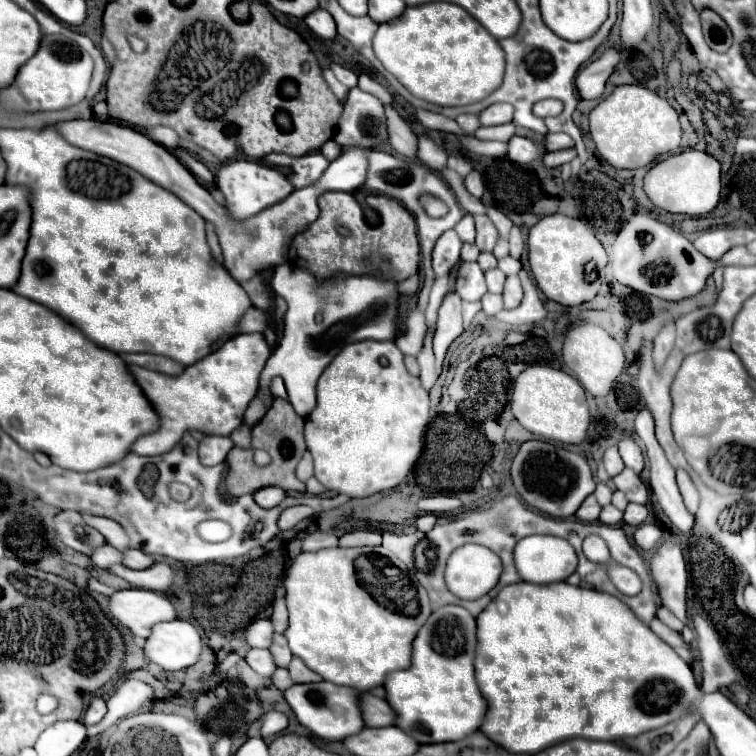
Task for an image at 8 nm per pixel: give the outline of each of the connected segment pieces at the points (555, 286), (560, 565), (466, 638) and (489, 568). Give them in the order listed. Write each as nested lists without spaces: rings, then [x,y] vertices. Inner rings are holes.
[[[555,213],[539,219],[539,223],[531,227],[529,263],[531,263],[533,277],[539,289],[547,295],[547,299],[567,307],[575,307],[585,301],[591,301],[597,295],[603,283],[603,267],[607,263],[607,253],[599,243],[599,239],[593,235],[593,229],[589,223],[585,223],[583,219],[573,219],[573,217]],[[589,261],[597,261],[597,271],[599,271],[599,277],[593,283],[585,279],[585,265]]]
[[[529,535],[515,547],[515,567],[523,581],[545,585],[565,581],[577,569],[577,555],[567,539]]]
[[[445,605],[431,613],[413,641],[413,663],[405,671],[387,675],[387,701],[397,713],[397,727],[415,737],[419,743],[461,741],[483,723],[487,701],[475,681],[475,617],[459,607]]]
[[[463,545],[449,557],[445,581],[457,597],[479,599],[499,583],[501,571],[503,565],[497,553],[483,545]]]

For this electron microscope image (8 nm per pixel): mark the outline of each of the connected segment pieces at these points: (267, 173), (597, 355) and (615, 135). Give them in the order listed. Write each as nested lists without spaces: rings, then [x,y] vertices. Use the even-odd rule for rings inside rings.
[[[237,159],[237,161],[225,163],[217,171],[217,187],[225,195],[225,209],[227,209],[229,217],[237,219],[237,221],[253,217],[259,211],[263,211],[271,205],[277,205],[279,201],[283,201],[285,197],[289,197],[295,191],[295,187],[291,185],[291,181],[287,179],[285,173],[281,173],[279,169],[269,167],[261,161],[247,161],[247,159]]]
[[[581,323],[569,329],[563,345],[563,361],[565,367],[581,381],[585,391],[589,391],[593,397],[607,395],[617,377],[627,369],[623,347],[603,327],[591,323]]]
[[[641,85],[615,87],[615,91],[591,111],[589,123],[597,151],[615,169],[639,169],[651,165],[657,157],[675,151],[681,143],[677,111],[667,103],[667,99]]]

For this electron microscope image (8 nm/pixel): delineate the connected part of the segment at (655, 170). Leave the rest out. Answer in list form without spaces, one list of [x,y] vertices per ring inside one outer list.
[[[693,149],[671,155],[651,167],[645,177],[645,193],[657,207],[669,213],[685,213],[693,217],[707,215],[717,207],[721,197],[721,163],[705,151]]]

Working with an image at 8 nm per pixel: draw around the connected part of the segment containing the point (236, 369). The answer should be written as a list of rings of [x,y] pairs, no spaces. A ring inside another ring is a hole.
[[[251,333],[229,339],[219,351],[203,357],[175,377],[133,365],[131,371],[159,413],[161,427],[151,435],[139,437],[131,451],[137,455],[163,455],[181,441],[183,433],[199,431],[203,435],[225,437],[235,431],[243,423],[243,413],[259,389],[259,373],[269,355],[271,349],[265,337],[261,333]]]

